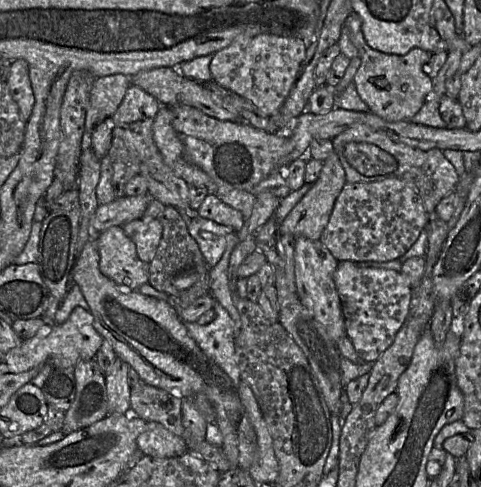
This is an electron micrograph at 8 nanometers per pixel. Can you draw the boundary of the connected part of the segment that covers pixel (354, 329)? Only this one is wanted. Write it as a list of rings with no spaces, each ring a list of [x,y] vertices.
[[[349,260],[339,261],[333,275],[341,303],[346,335],[367,363],[374,363],[393,343],[403,325],[410,306],[412,288],[398,271],[360,267]]]

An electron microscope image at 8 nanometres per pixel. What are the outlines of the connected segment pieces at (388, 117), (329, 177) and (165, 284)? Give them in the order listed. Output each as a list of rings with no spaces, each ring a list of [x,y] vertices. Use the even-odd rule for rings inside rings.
[[[355,14],[345,20],[343,27],[347,28],[350,40],[361,58],[361,65],[353,82],[370,112],[387,122],[409,121],[433,92],[434,80],[427,75],[427,64],[432,53],[414,48],[405,55],[396,55],[372,49],[364,37],[361,19]]]
[[[333,152],[323,161],[323,167],[318,179],[279,225],[279,233],[319,240],[329,221],[335,201],[346,183],[345,171],[337,154]]]
[[[166,206],[157,219],[162,224],[163,229],[155,257],[149,266],[148,284],[156,290],[168,294],[170,296],[168,301],[171,302],[178,311],[189,306],[197,298],[210,294],[210,267],[208,267],[198,244],[189,234],[187,225],[176,208]],[[186,270],[196,270],[200,274],[200,278],[189,289],[179,291],[173,286],[173,279]]]

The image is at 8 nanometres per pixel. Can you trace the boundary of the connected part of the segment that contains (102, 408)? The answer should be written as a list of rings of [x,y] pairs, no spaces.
[[[96,359],[80,360],[73,374],[76,394],[64,415],[64,434],[87,428],[109,415],[105,374]]]

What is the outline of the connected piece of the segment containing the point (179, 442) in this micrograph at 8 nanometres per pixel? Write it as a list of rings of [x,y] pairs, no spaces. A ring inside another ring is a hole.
[[[147,422],[136,439],[138,449],[146,456],[173,458],[188,451],[186,442],[157,422]]]

